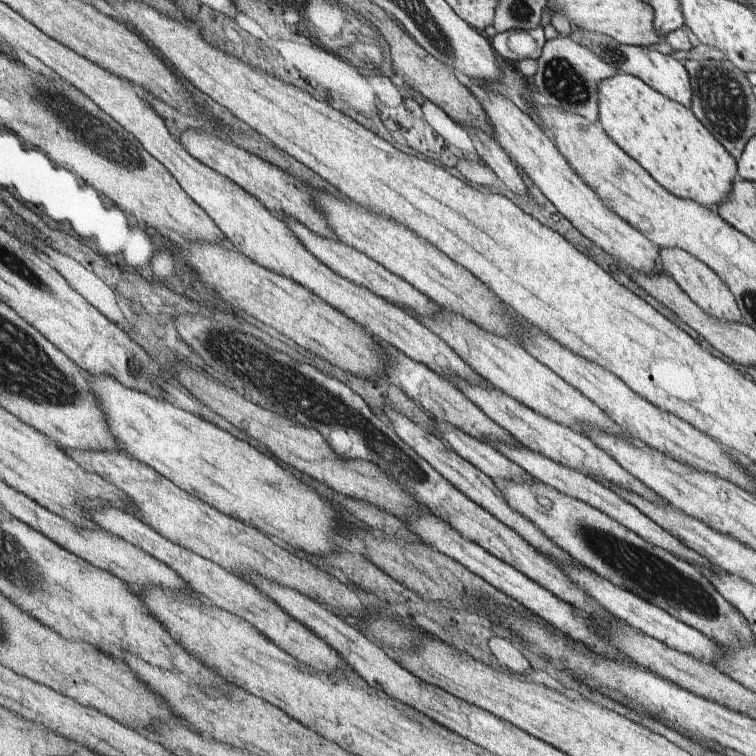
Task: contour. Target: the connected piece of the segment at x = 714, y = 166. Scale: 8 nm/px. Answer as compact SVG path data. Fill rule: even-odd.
M617 73L600 82L597 86L597 98L600 100L598 121L609 137L649 171L650 176L667 191L711 208L716 208L728 196L734 177L738 176L737 161L710 131L706 130L691 108L686 108L683 104L651 89L641 78L624 73Z

